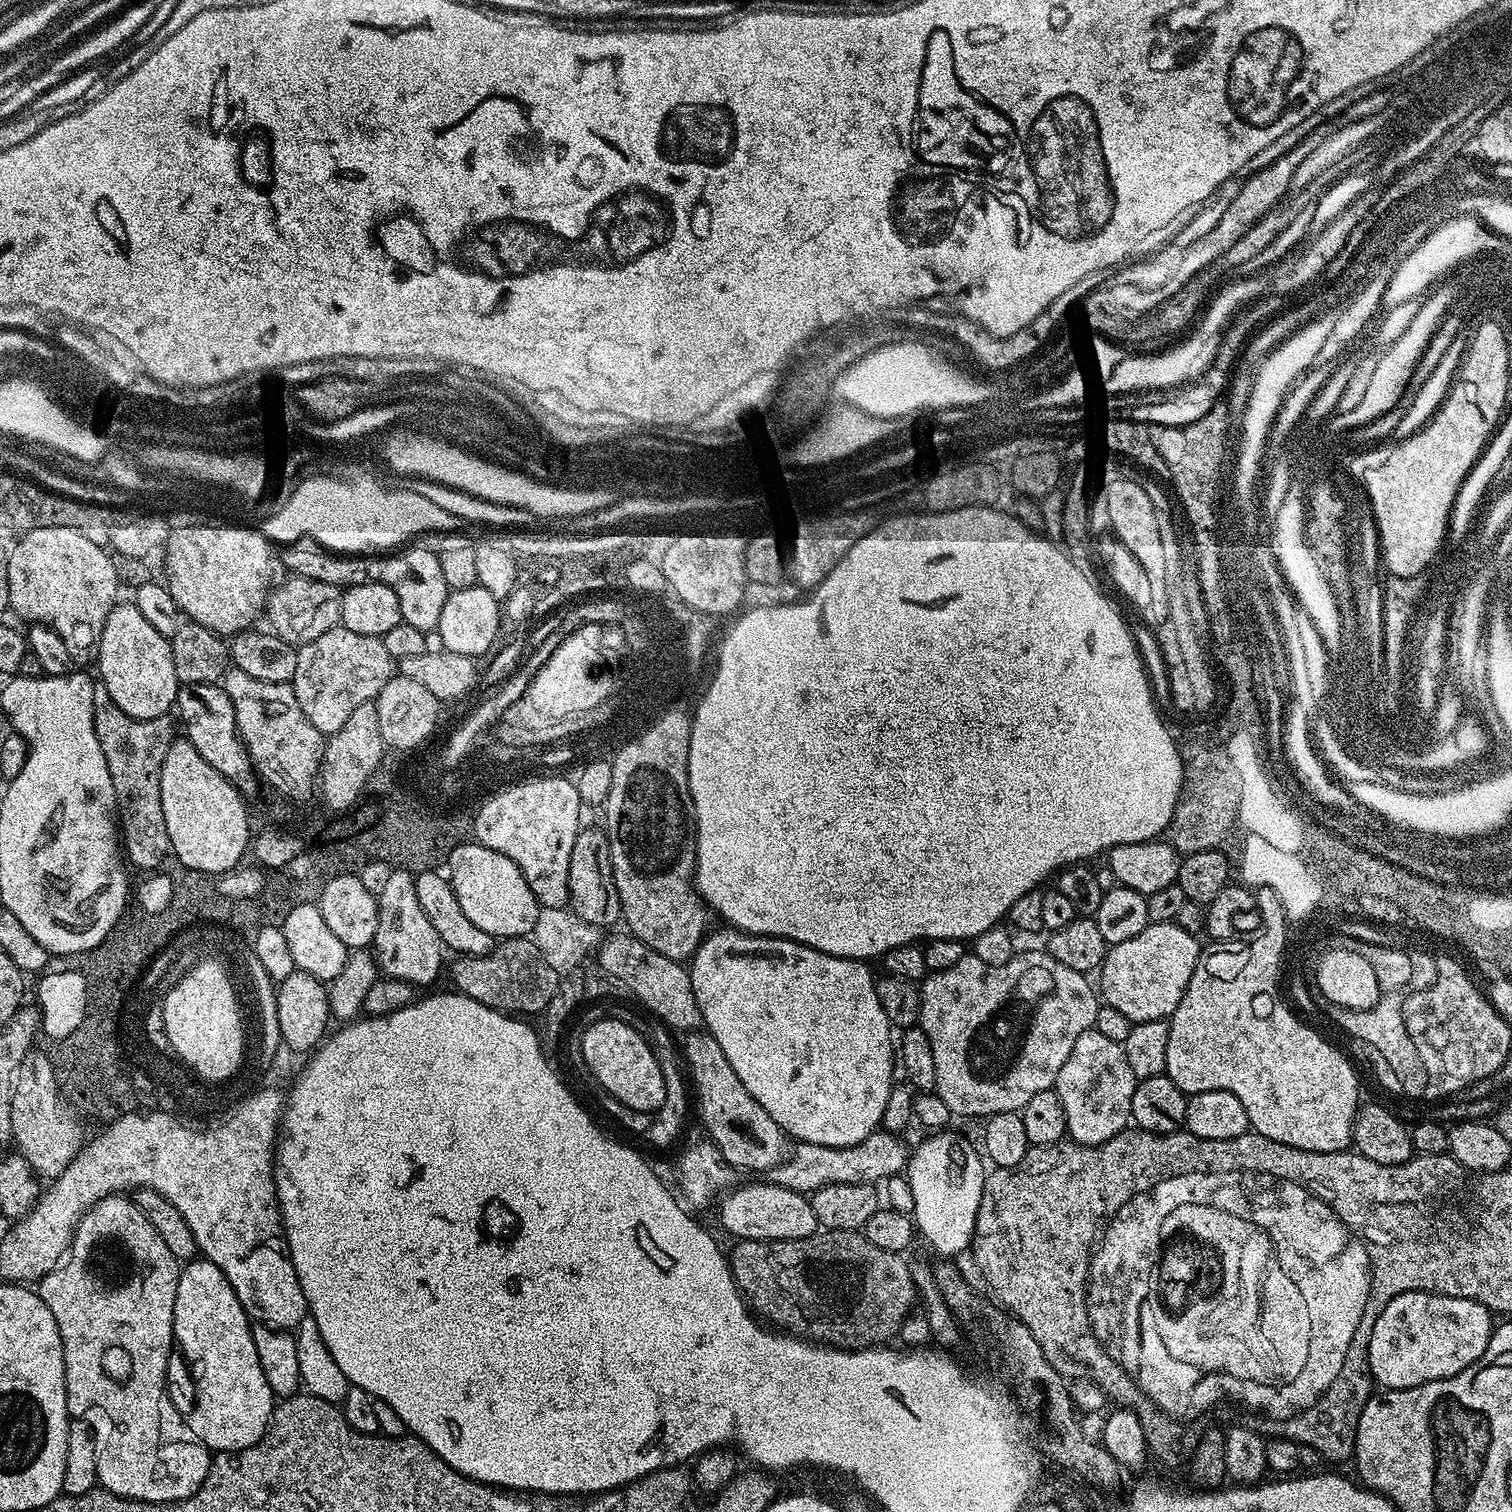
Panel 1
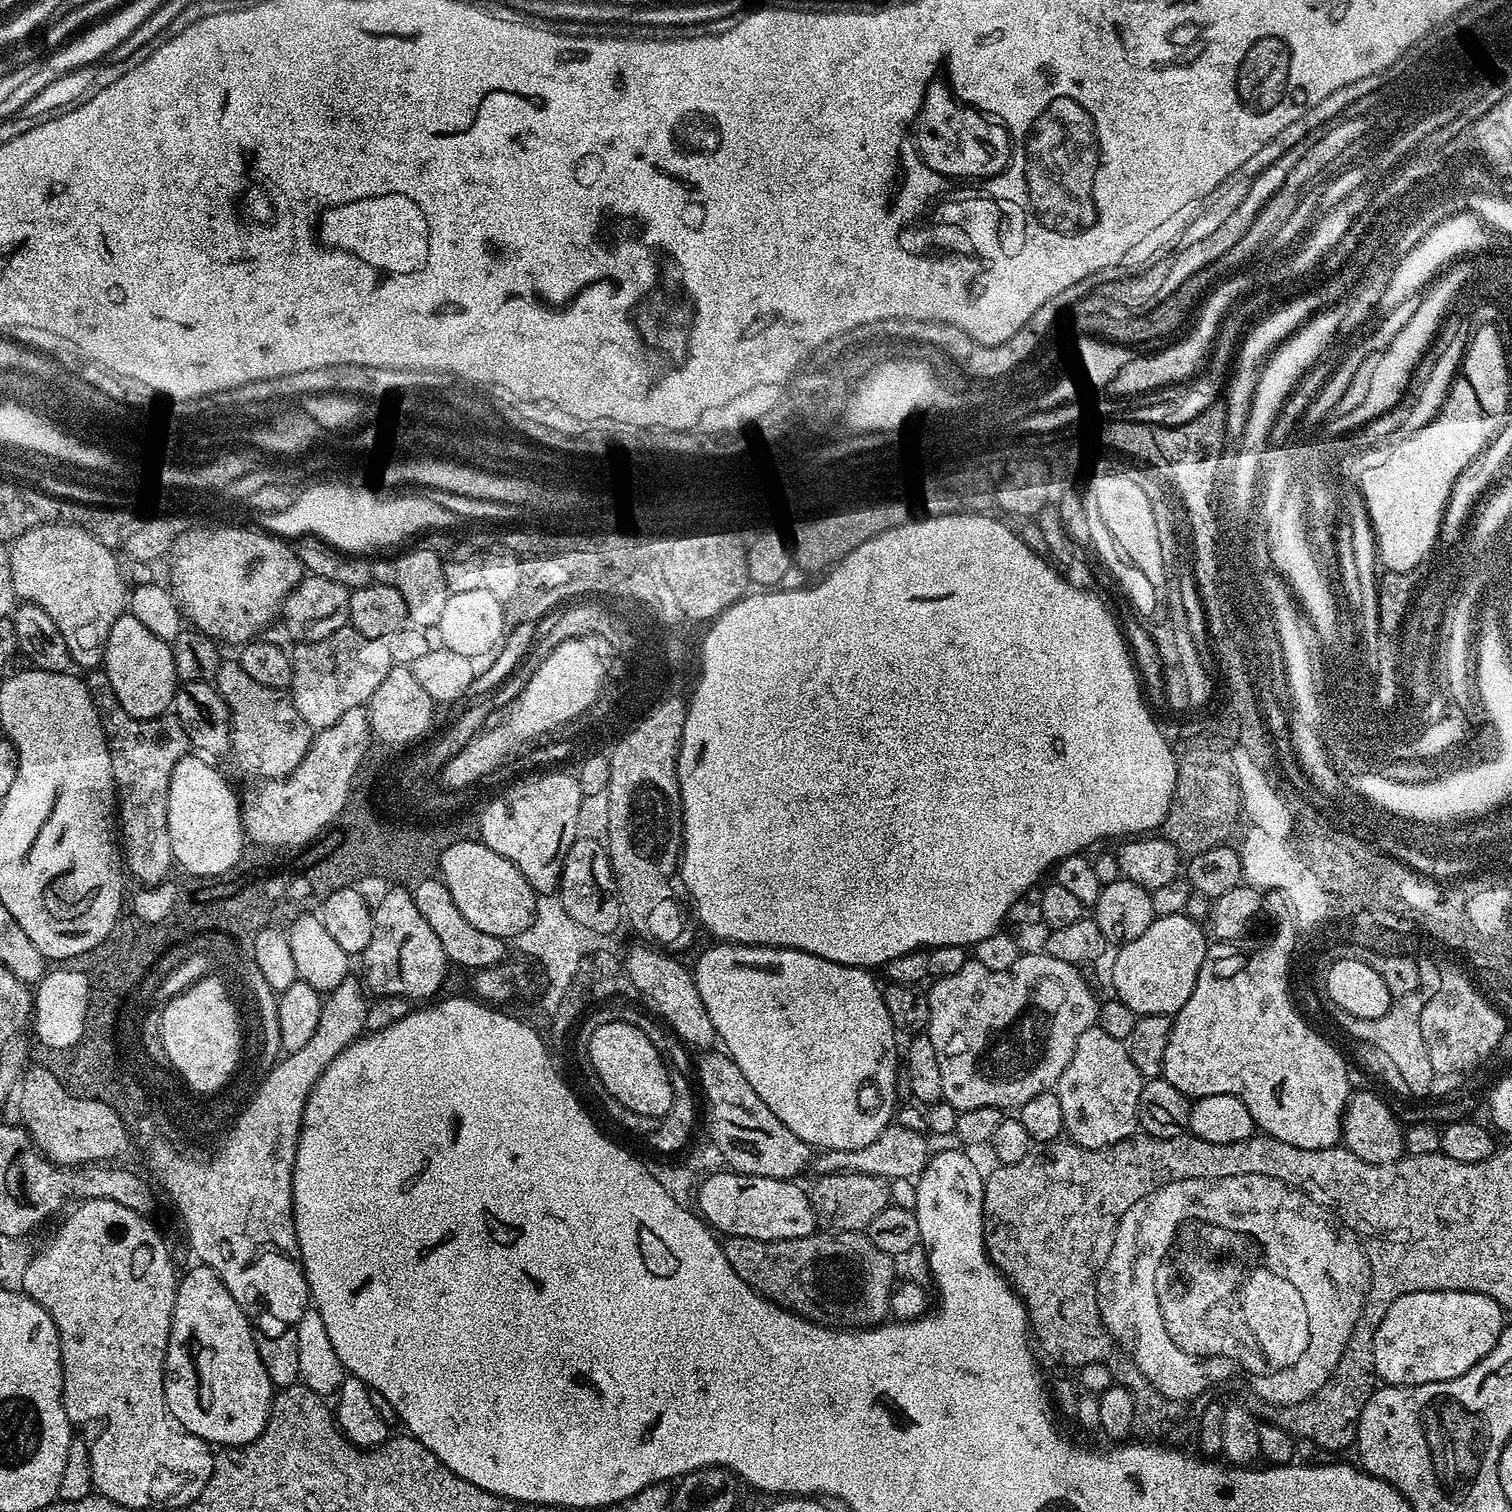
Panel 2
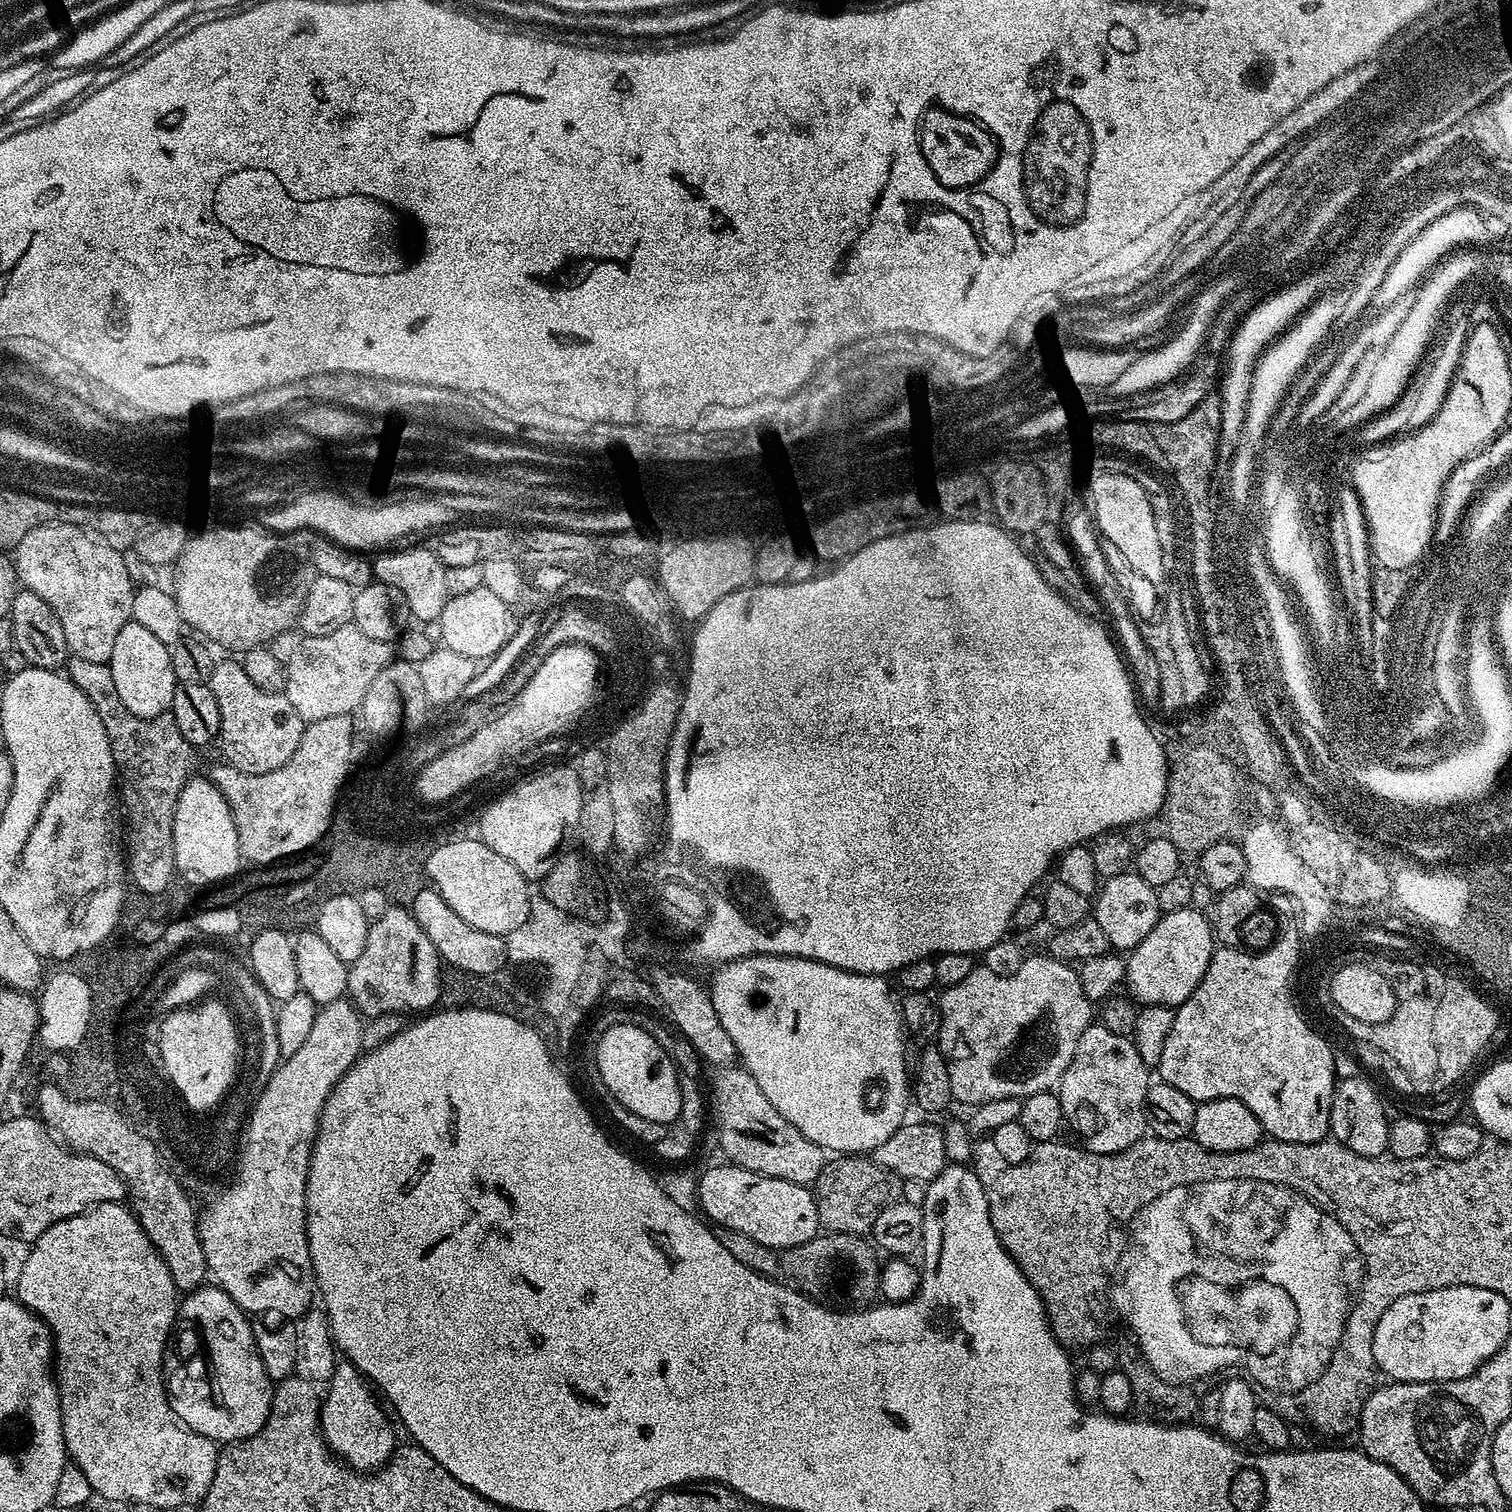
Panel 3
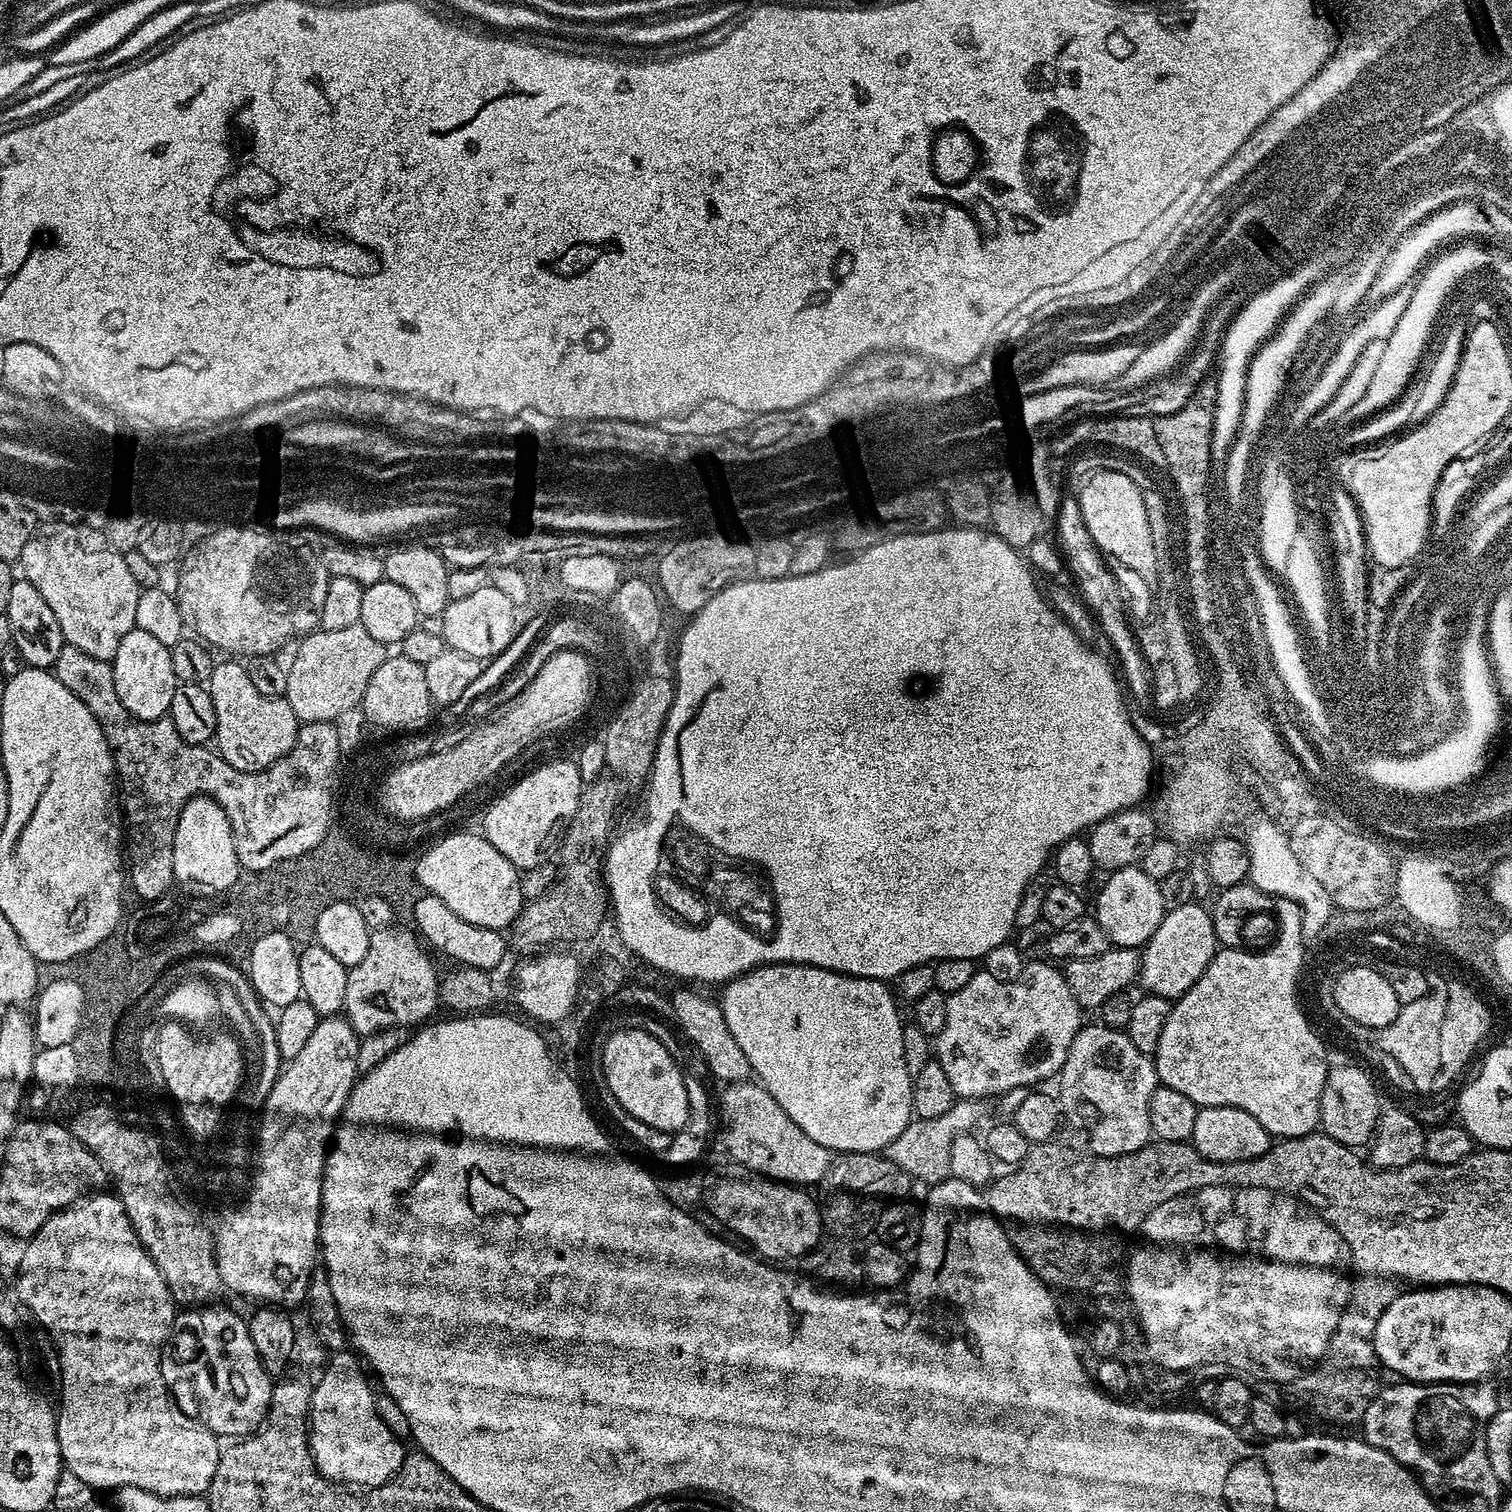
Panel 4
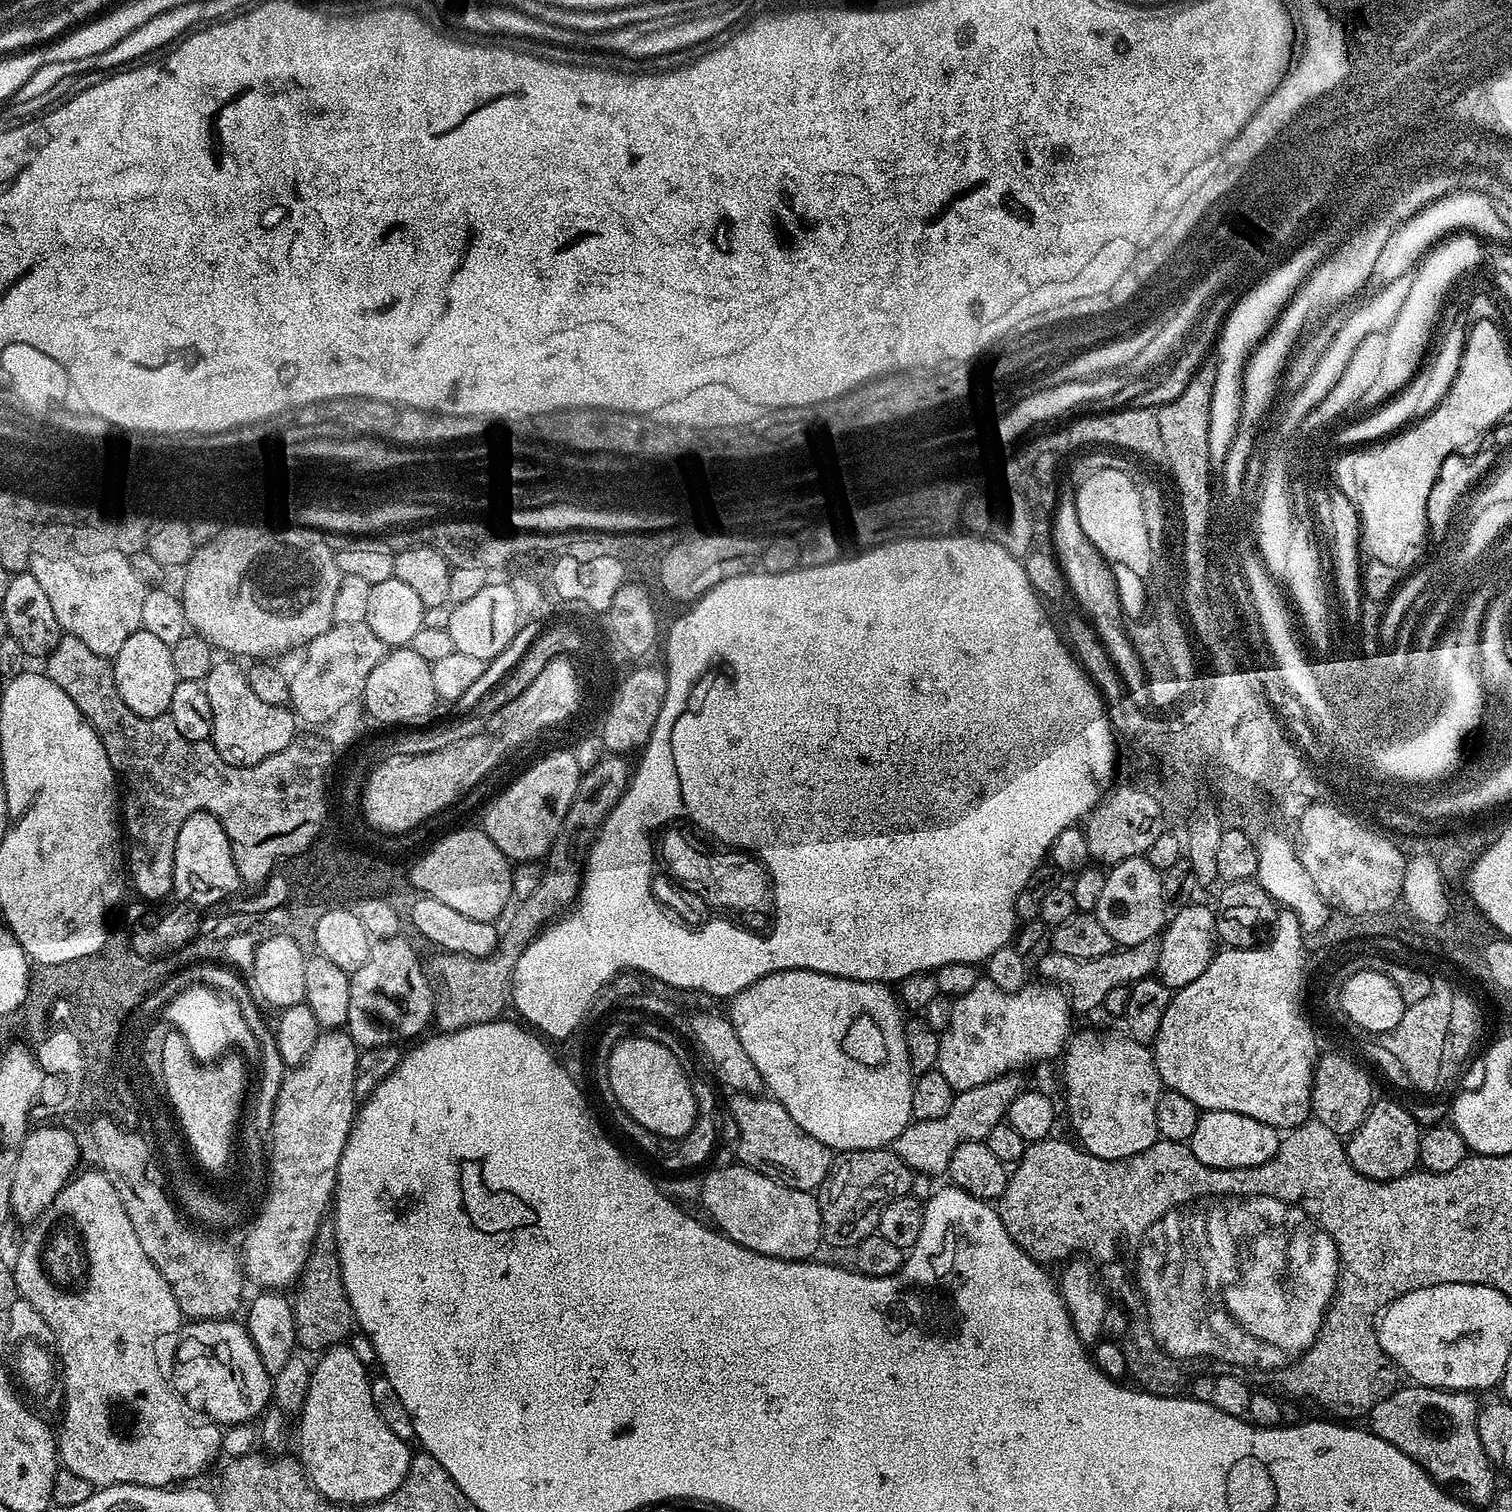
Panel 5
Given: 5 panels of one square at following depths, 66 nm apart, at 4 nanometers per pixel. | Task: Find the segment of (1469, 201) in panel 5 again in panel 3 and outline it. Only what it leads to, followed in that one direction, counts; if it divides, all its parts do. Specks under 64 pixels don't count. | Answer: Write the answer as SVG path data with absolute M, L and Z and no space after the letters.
M1470 206L1463 208L1452 208L1442 218L1434 218L1430 226L1424 230L1404 250L1390 270L1386 271L1386 278L1378 285L1374 294L1372 304L1376 306L1387 306L1398 301L1407 291L1416 291L1422 281L1443 261L1453 255L1460 247L1463 240L1481 240L1485 236L1484 224L1480 223L1479 217L1473 213Z

